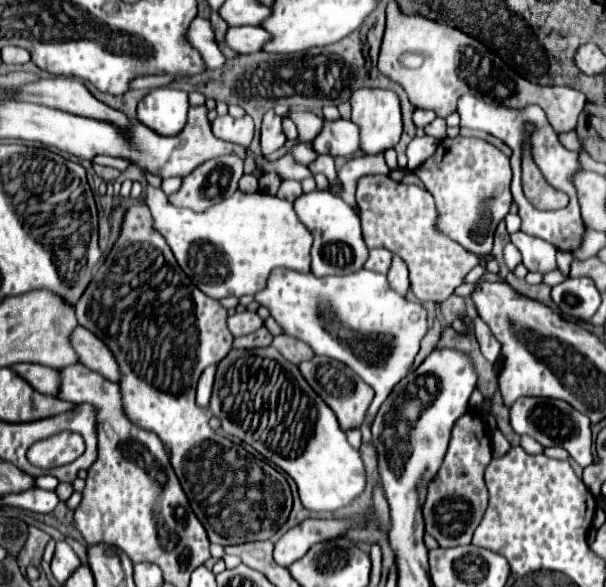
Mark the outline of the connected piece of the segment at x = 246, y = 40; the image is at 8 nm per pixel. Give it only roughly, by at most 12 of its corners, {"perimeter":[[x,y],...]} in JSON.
{"perimeter":[[261,26],[229,28],[225,40],[239,54],[263,50],[271,34]]}

